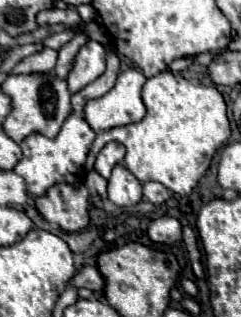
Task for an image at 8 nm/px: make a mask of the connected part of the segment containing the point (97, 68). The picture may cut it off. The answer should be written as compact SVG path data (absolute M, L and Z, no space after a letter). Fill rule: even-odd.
M97 41L83 45L73 61L73 67L67 75L69 93L77 93L89 83L93 83L105 71L105 49Z

